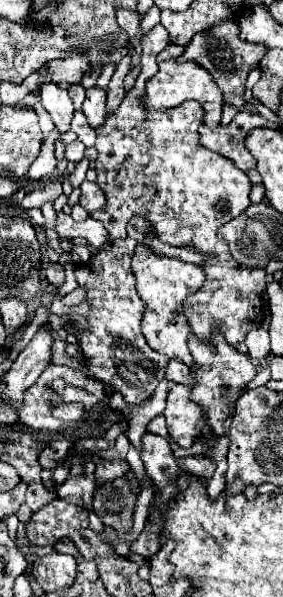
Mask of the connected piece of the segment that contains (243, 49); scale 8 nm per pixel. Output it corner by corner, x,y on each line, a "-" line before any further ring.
229,20
229,22
223,22
207,32
201,32
195,36
195,40
191,40
187,46
185,46
185,52
183,56
179,56
177,60
195,60
199,62
201,66
205,66
213,80
217,82
217,86
221,88
223,92
223,98
227,104
243,110
243,104
245,104
245,82
247,82
247,74
259,66
261,58
265,56
267,48
263,44
249,44
249,42
243,42
239,36
239,26

